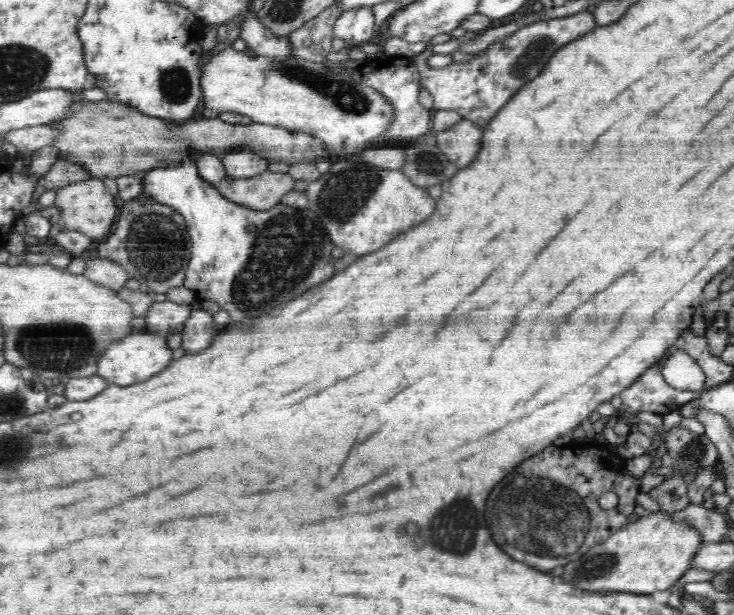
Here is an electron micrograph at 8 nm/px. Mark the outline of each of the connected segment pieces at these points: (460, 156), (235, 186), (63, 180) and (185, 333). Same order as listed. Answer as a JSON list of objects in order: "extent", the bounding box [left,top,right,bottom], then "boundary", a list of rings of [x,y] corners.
[{"extent":[433,119,482,168],"boundary":[[[462,119],[452,128],[442,132],[433,132],[437,145],[450,162],[458,168],[466,168],[476,160],[482,142],[482,130],[470,120]]]},{"extent":[217,171,295,210],"boundary":[[[266,171],[254,177],[232,178],[226,176],[217,188],[219,193],[236,204],[256,210],[270,209],[294,188],[295,180],[289,174]]]},{"extent":[34,159,92,198],"boundary":[[[58,159],[42,178],[38,179],[38,186],[34,192],[34,198],[38,198],[45,190],[59,189],[76,181],[84,181],[92,176],[79,166],[78,163]]]},{"extent":[180,309,214,353],"boundary":[[[204,309],[191,310],[190,318],[184,322],[180,334],[182,347],[188,353],[197,353],[212,344],[214,330],[214,315]]]}]

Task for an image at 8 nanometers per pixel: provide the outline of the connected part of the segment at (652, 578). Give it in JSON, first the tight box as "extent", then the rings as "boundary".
{"extent":[562,511,702,595],"boundary":[[[670,511],[645,513],[636,522],[625,524],[613,532],[608,540],[595,544],[578,560],[566,564],[562,578],[568,582],[584,582],[578,584],[578,588],[588,592],[652,595],[674,587],[692,567],[692,560],[702,544],[702,533],[686,522],[674,519]]]}

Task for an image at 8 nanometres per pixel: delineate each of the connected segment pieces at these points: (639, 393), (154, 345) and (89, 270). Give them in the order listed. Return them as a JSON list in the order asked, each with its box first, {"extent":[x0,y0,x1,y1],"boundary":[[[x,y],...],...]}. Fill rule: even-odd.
[{"extent":[620,358,696,416],"boundary":[[[660,358],[643,372],[635,384],[629,385],[628,388],[621,391],[620,411],[636,414],[644,410],[663,416],[696,400],[690,396],[689,390],[674,389],[665,383],[661,374],[664,359]]]},{"extent":[97,332,173,387],"boundary":[[[150,332],[132,333],[118,341],[111,342],[97,360],[97,375],[106,382],[118,387],[130,387],[142,380],[162,372],[173,361],[172,349],[166,343],[166,337]]]},{"extent":[84,258,130,291],"boundary":[[[90,258],[87,259],[87,266],[84,275],[88,280],[119,291],[126,287],[130,275],[126,274],[124,267],[108,259]]]}]

